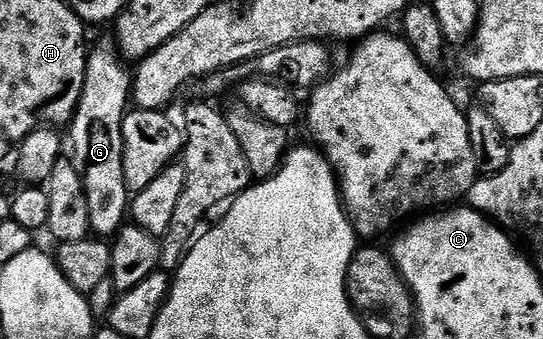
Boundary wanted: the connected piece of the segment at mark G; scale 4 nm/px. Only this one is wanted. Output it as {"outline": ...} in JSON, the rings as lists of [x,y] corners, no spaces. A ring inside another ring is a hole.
{"outline":[[[100,48],[89,51],[88,69],[84,75],[82,98],[78,102],[76,112],[72,115],[70,131],[72,131],[72,153],[70,159],[78,170],[82,186],[86,192],[86,207],[90,212],[92,232],[100,238],[112,238],[124,227],[130,212],[130,193],[124,177],[124,135],[122,126],[124,117],[130,111],[133,73],[127,72],[125,61],[115,51],[107,52]]]}

